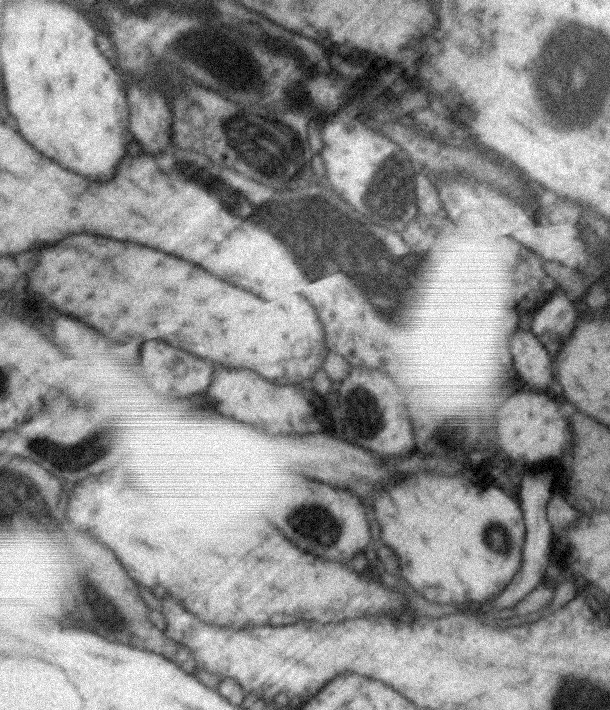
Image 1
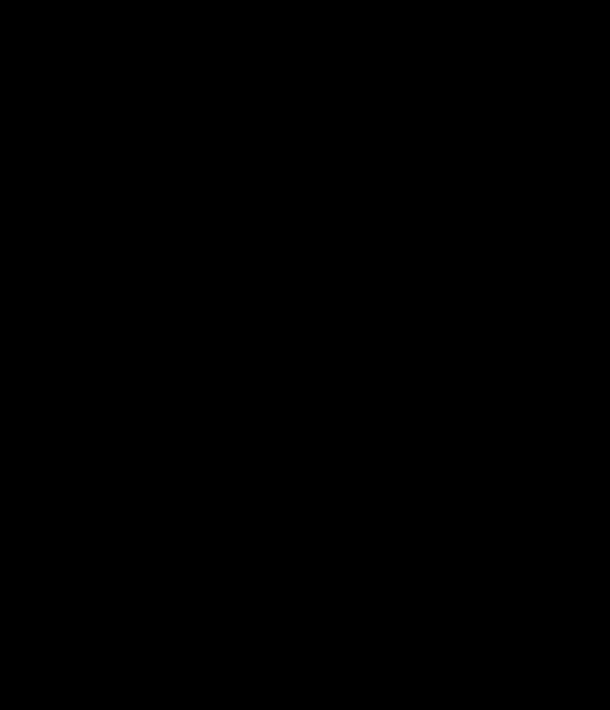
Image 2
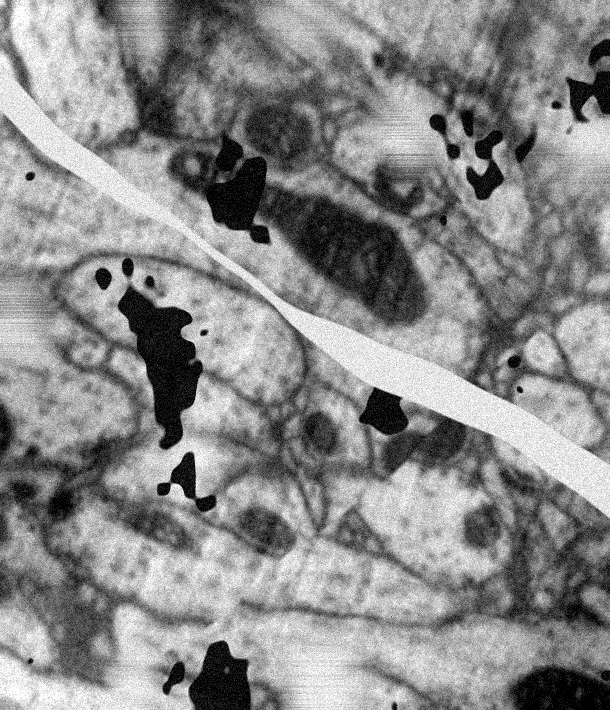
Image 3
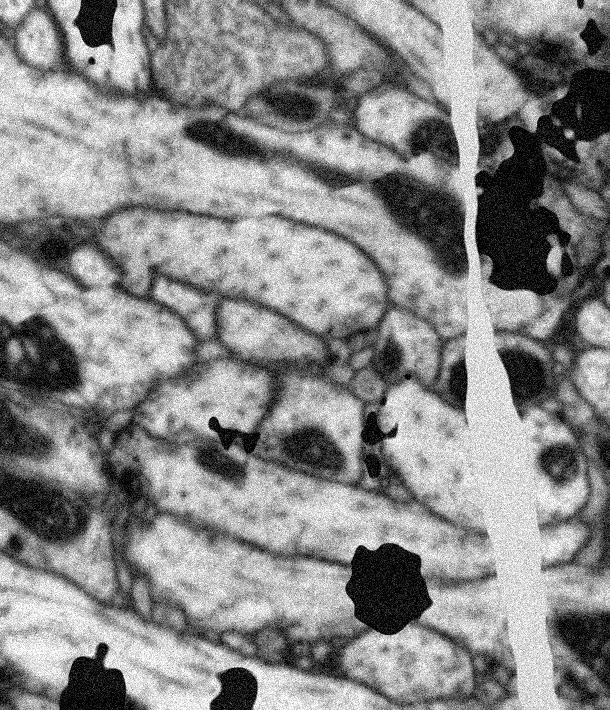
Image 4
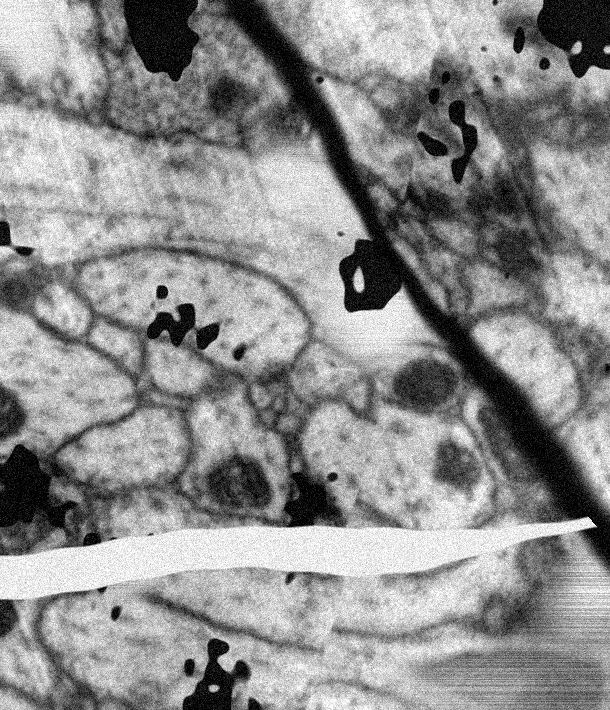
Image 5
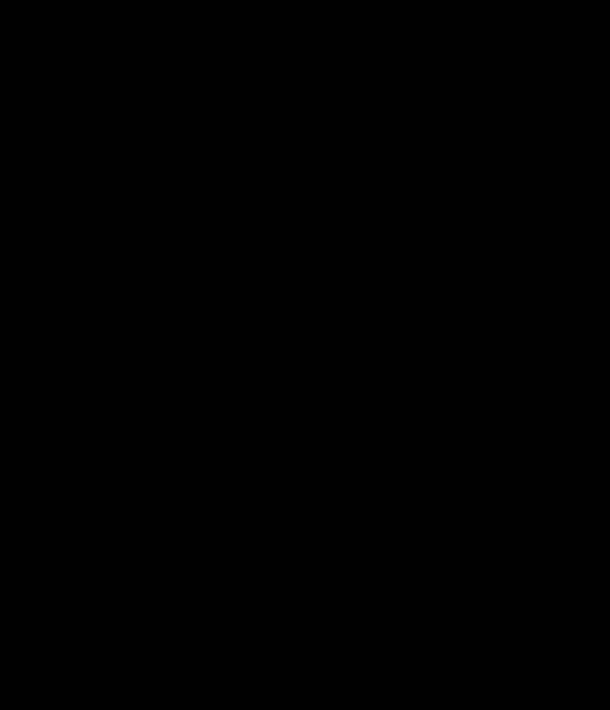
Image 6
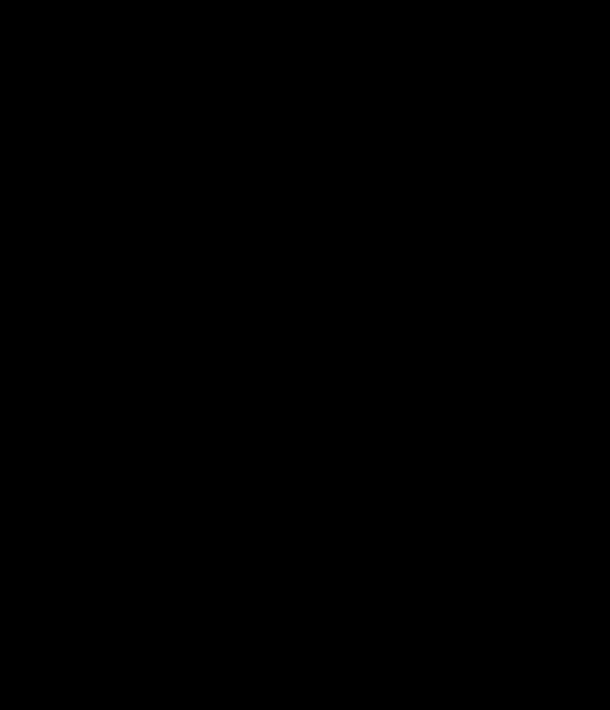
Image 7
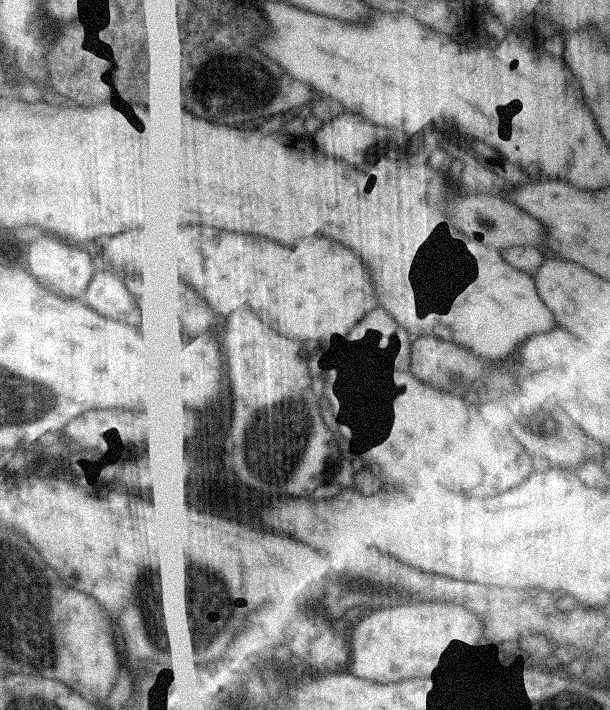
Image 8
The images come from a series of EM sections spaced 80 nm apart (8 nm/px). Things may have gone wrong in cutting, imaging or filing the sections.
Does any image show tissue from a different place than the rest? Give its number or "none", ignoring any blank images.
none

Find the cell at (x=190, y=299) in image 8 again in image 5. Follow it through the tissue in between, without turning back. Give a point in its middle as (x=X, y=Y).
(x=174, y=370)

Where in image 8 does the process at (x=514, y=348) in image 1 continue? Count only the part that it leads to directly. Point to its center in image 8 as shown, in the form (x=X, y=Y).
(x=556, y=348)

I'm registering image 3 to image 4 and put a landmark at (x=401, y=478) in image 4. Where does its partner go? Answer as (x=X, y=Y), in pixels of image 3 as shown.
(x=373, y=526)

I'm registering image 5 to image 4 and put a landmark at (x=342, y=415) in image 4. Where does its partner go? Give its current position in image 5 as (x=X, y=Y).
(x=267, y=456)

